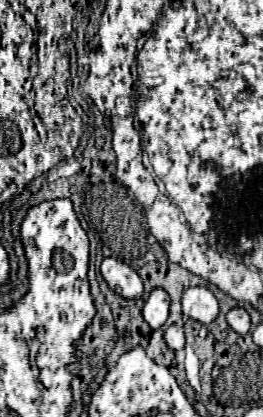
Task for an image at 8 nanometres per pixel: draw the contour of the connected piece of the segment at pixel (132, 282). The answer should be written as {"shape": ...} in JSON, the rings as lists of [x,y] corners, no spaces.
{"shape":[[[104,258],[100,272],[102,272],[104,280],[108,282],[110,290],[114,290],[116,294],[120,294],[128,300],[142,298],[142,294],[144,294],[142,278],[124,262],[120,262],[116,258]]]}

